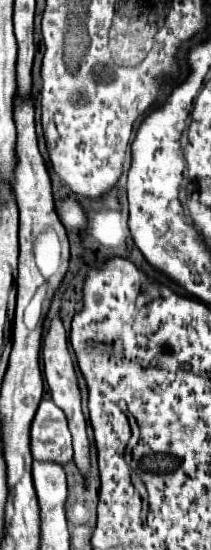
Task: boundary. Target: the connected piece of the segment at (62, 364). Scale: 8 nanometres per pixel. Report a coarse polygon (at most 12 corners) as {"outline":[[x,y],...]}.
{"outline":[[53,317],[43,339],[51,399],[69,419],[75,463],[89,467],[89,441],[67,333]]}

